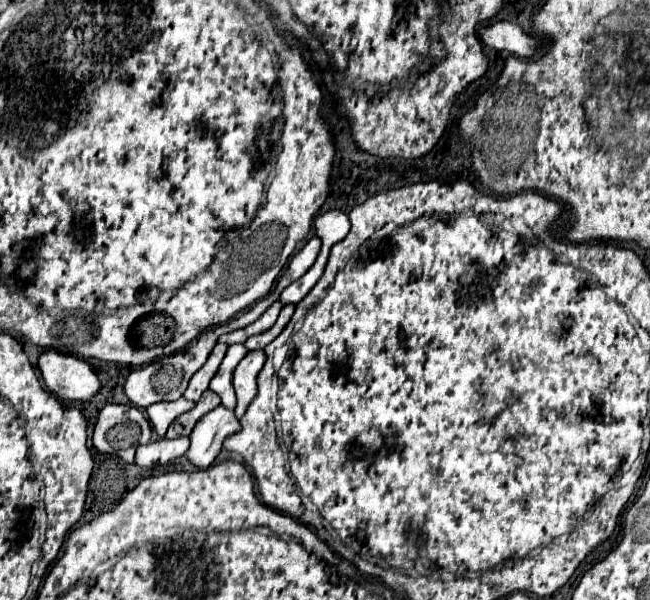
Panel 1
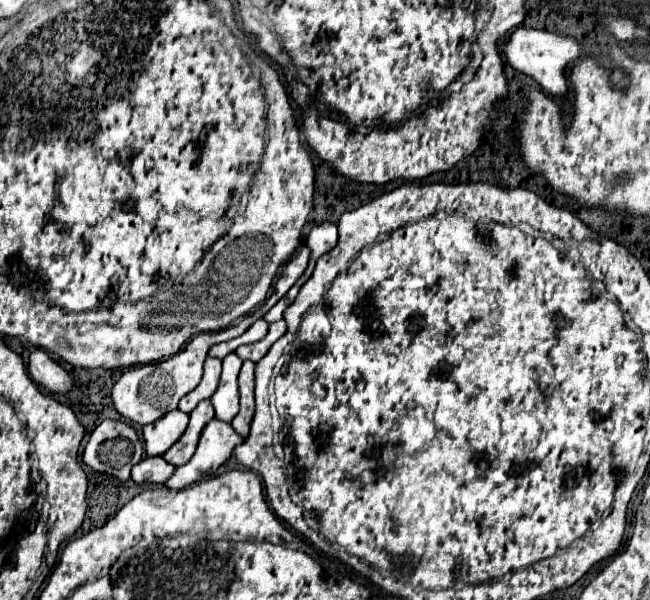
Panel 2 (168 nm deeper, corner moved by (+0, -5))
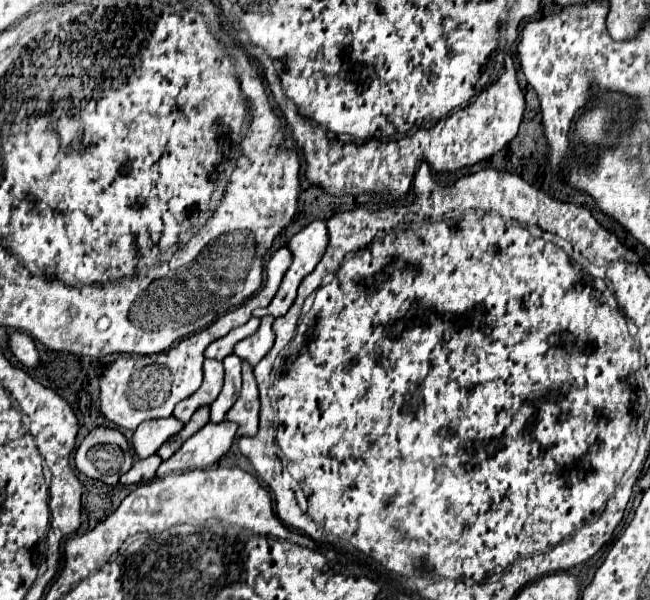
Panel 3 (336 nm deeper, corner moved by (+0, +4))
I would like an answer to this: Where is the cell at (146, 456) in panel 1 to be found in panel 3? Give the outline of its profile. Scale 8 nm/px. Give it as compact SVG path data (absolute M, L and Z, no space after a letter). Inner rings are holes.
M153 454L149 458L143 458L143 460L137 460L133 464L133 468L121 476L121 484L139 484L139 482L153 480L161 462L163 460L157 454Z

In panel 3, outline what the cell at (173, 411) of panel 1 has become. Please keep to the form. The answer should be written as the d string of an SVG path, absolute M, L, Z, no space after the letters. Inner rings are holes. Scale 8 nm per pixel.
M153 418L151 422L143 422L133 434L133 450L139 458L147 458L159 450L163 442L167 442L171 436L181 432L185 424L179 422L179 418Z

